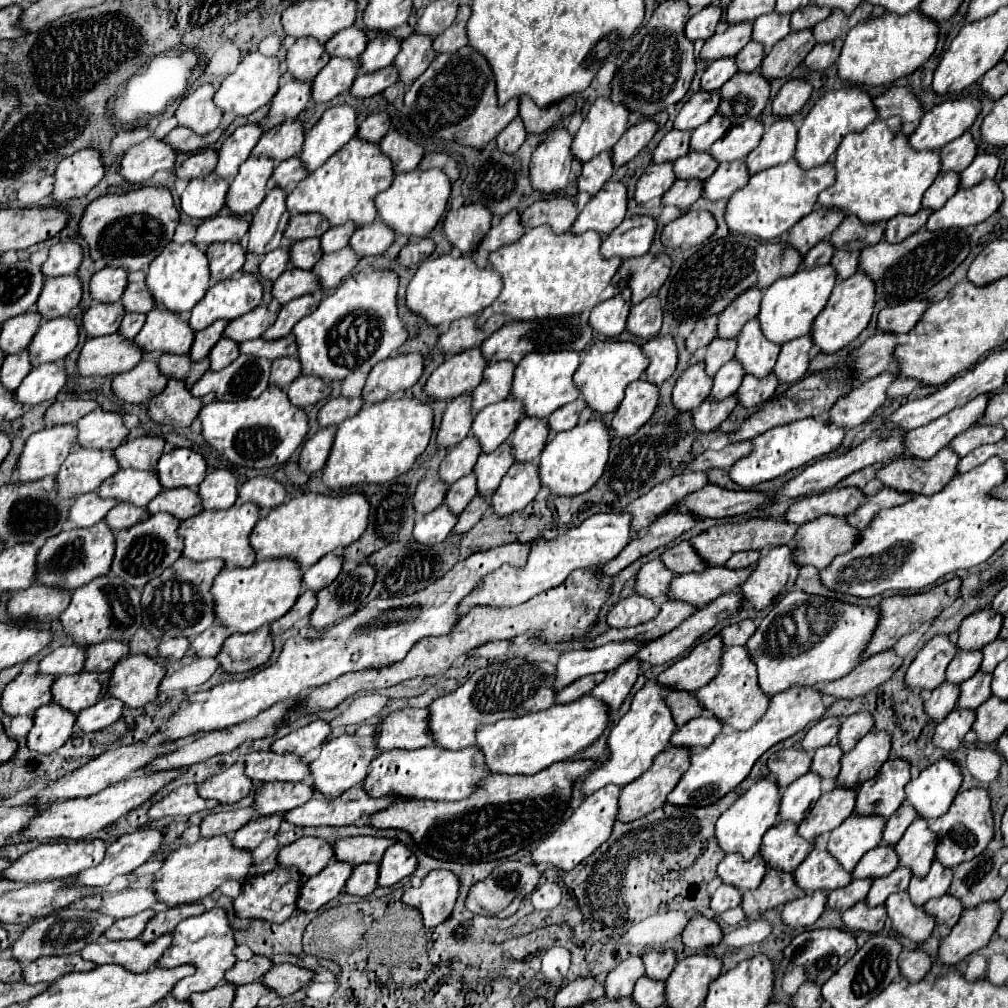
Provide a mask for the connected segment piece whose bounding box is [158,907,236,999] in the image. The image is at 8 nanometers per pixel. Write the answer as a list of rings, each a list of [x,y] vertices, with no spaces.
[[[216,907],[216,909],[210,909],[202,915],[196,915],[192,919],[184,919],[180,925],[176,925],[172,935],[174,935],[174,941],[166,949],[164,957],[160,957],[158,965],[162,965],[162,967],[176,967],[182,963],[196,965],[196,975],[178,981],[176,987],[172,989],[172,995],[176,999],[188,999],[196,991],[206,991],[206,989],[216,987],[218,983],[224,981],[224,973],[236,963],[234,929],[228,921],[226,909]]]

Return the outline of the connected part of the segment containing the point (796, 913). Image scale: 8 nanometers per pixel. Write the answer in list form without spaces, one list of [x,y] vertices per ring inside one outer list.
[[[814,891],[804,895],[802,899],[794,899],[782,909],[782,923],[794,929],[810,927],[824,911],[826,891]]]

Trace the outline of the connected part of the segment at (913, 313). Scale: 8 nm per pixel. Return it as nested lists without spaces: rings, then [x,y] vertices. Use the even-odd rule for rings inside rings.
[[[932,299],[908,301],[890,309],[882,309],[878,315],[878,331],[894,331],[894,333],[908,333],[916,327],[924,311],[930,307]]]

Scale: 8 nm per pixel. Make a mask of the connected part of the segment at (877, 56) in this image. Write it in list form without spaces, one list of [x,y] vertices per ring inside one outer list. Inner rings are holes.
[[[912,11],[904,17],[884,13],[868,23],[860,23],[846,35],[842,53],[836,61],[838,77],[858,87],[882,87],[900,77],[914,73],[936,49],[938,25],[928,17]]]

